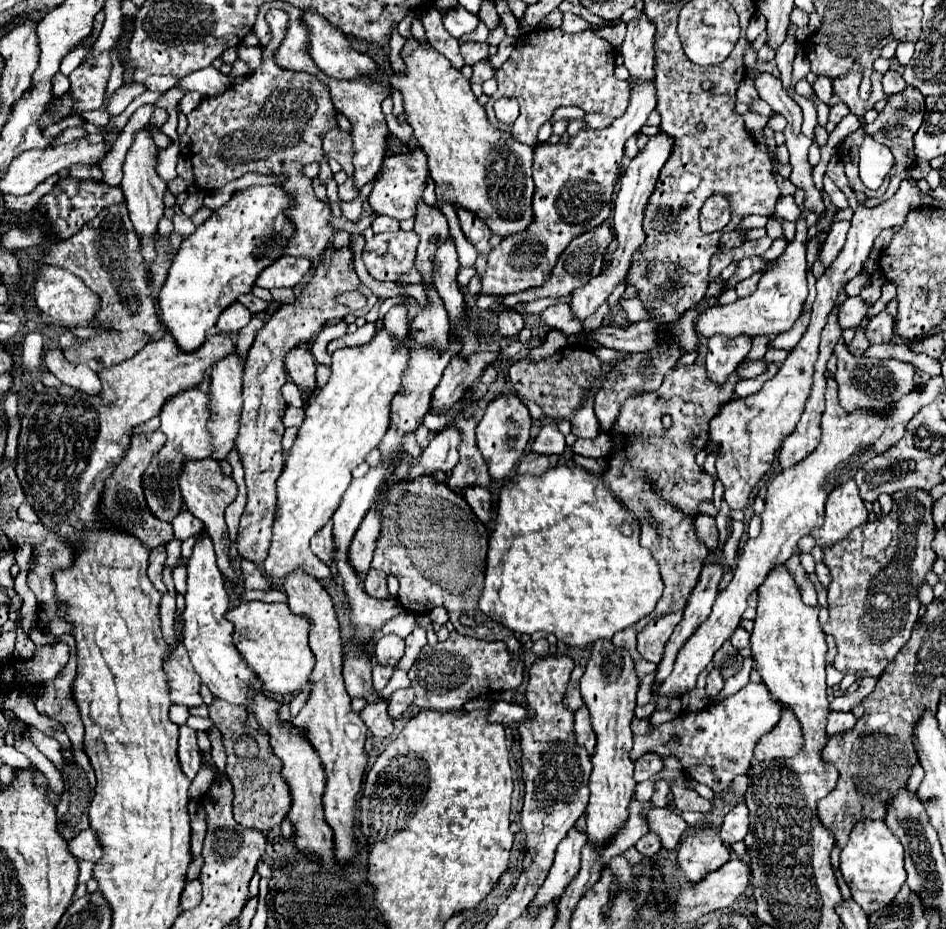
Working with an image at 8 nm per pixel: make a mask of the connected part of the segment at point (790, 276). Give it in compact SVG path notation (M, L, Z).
M804 217L796 219L796 235L784 249L780 257L774 259L772 267L764 273L764 277L758 283L758 289L744 299L738 299L732 305L716 305L706 309L698 321L696 321L696 333L702 337L712 337L716 333L726 337L758 337L758 335L778 335L788 331L794 321L802 313L802 305L808 295L806 285L806 241L808 241L808 225Z

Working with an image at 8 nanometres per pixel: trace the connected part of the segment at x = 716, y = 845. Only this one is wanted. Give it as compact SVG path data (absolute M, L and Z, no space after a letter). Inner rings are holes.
M694 829L678 847L678 863L686 881L698 883L730 861L730 847L712 829Z

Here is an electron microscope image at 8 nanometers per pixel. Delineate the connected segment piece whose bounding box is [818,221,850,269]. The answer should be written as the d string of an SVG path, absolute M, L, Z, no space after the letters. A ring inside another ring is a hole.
M838 221L832 225L828 237L824 239L822 243L822 249L820 249L820 263L824 265L824 269L830 269L830 261L834 261L834 257L838 257L844 241L846 241L846 233L848 233L848 227L850 227L850 221Z

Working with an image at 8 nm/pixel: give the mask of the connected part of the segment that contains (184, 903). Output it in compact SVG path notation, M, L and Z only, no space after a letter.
M198 879L188 881L184 891L182 891L182 897L180 897L180 907L182 909L192 909L200 901L202 901L202 885L200 885L200 881Z

